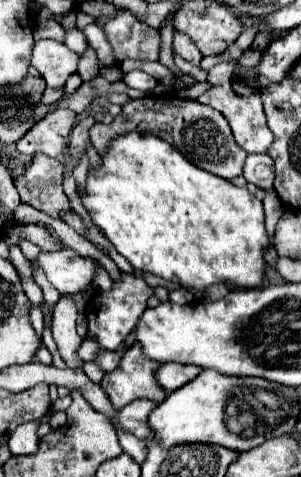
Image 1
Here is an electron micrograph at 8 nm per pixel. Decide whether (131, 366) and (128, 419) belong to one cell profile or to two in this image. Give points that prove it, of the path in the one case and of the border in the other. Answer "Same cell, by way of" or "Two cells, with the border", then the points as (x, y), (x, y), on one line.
Two cells, with the border (120, 410), (123, 407), (129, 405), (129, 403), (135, 402), (137, 399), (150, 399), (151, 401), (155, 401), (155, 403), (158, 404)

